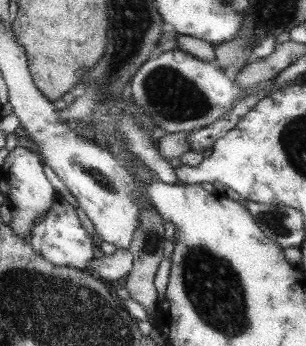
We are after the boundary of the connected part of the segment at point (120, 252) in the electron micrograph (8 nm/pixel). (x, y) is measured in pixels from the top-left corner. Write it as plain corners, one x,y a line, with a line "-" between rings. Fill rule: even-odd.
118,248
112,255
100,254
96,259
90,259
86,270
102,280
118,280
128,274
134,258
127,250

